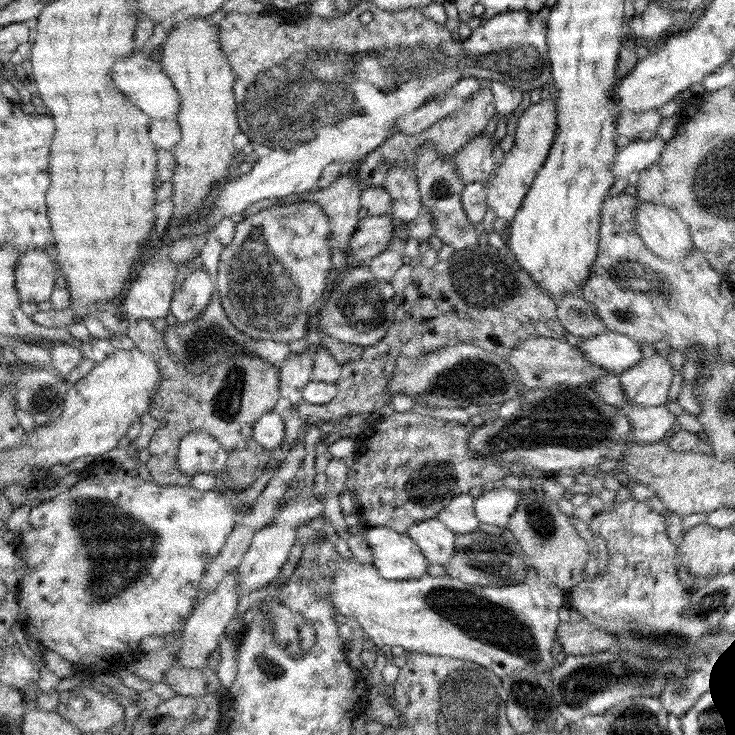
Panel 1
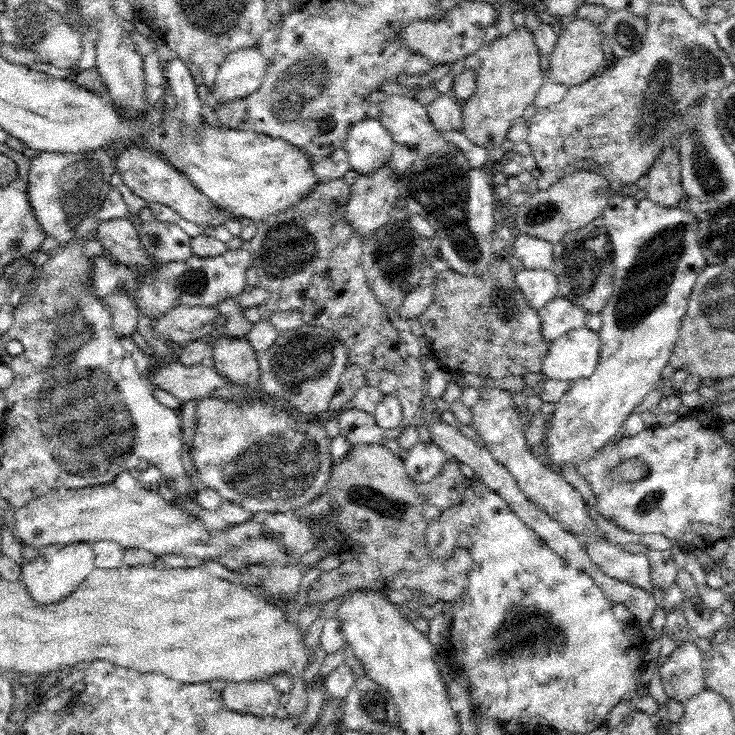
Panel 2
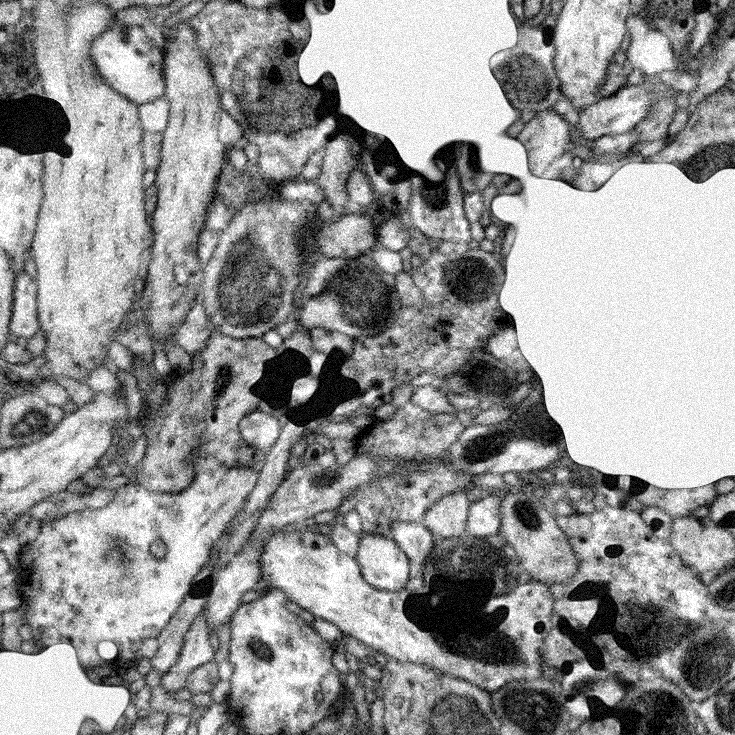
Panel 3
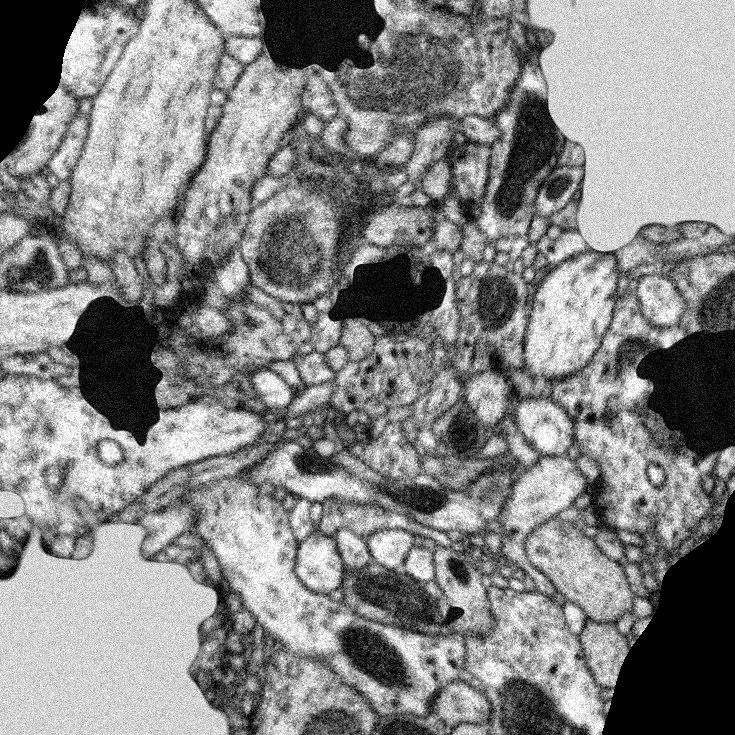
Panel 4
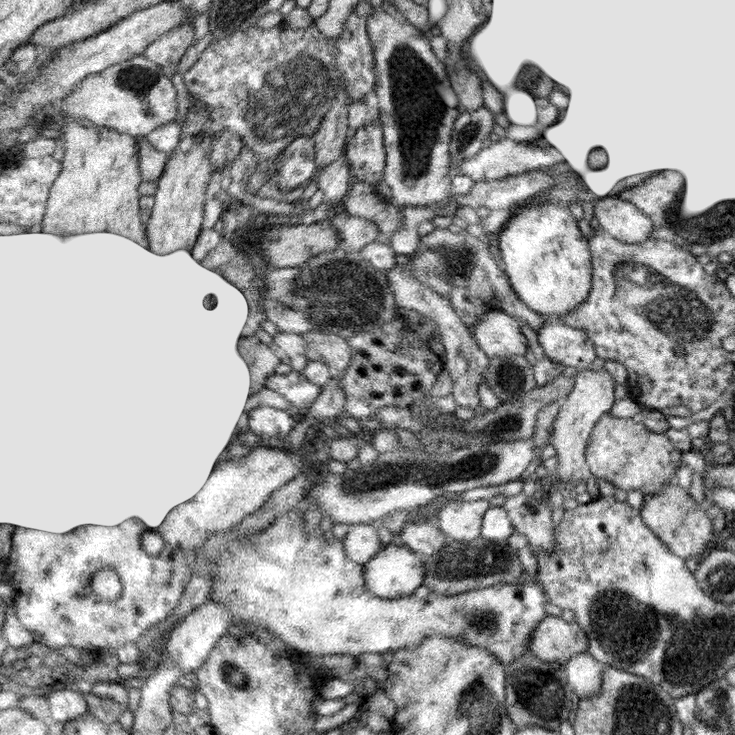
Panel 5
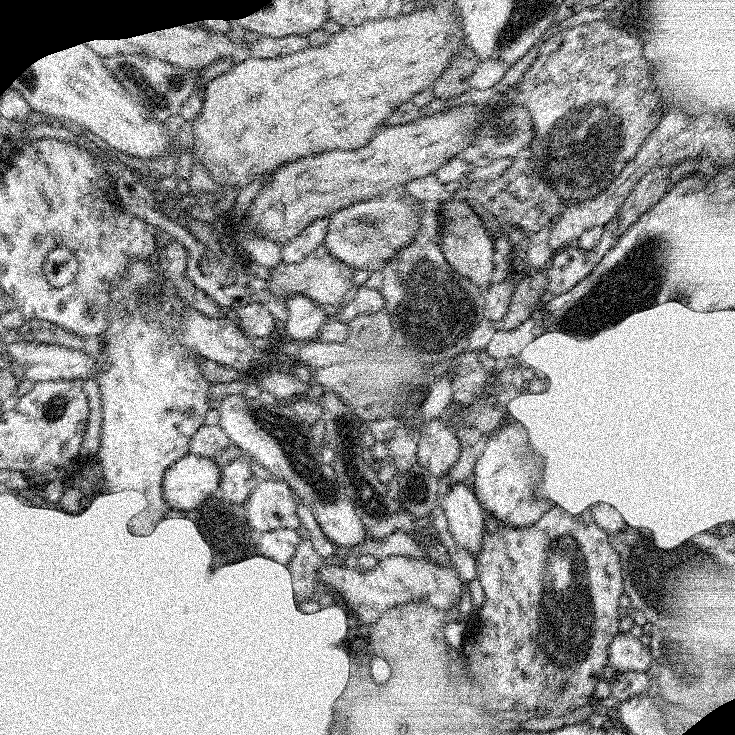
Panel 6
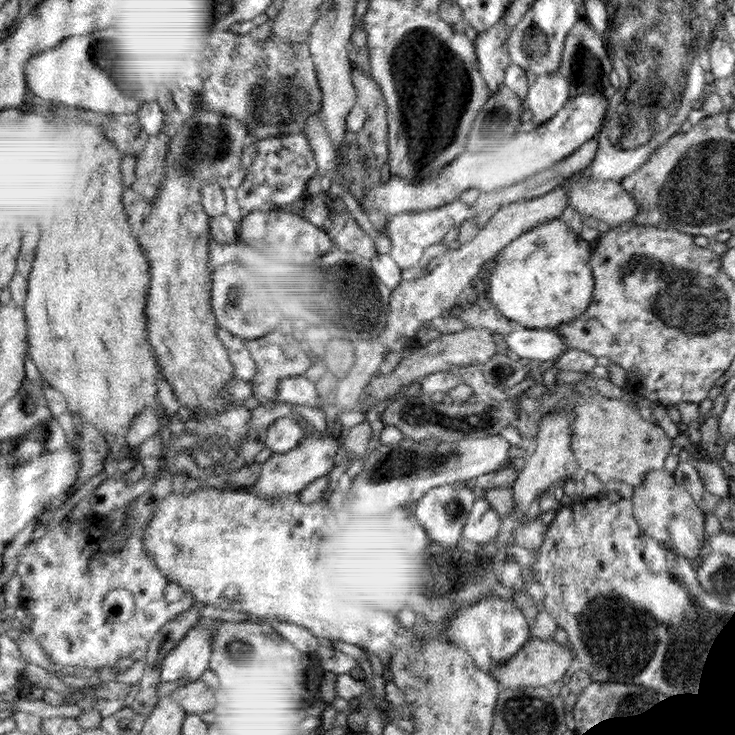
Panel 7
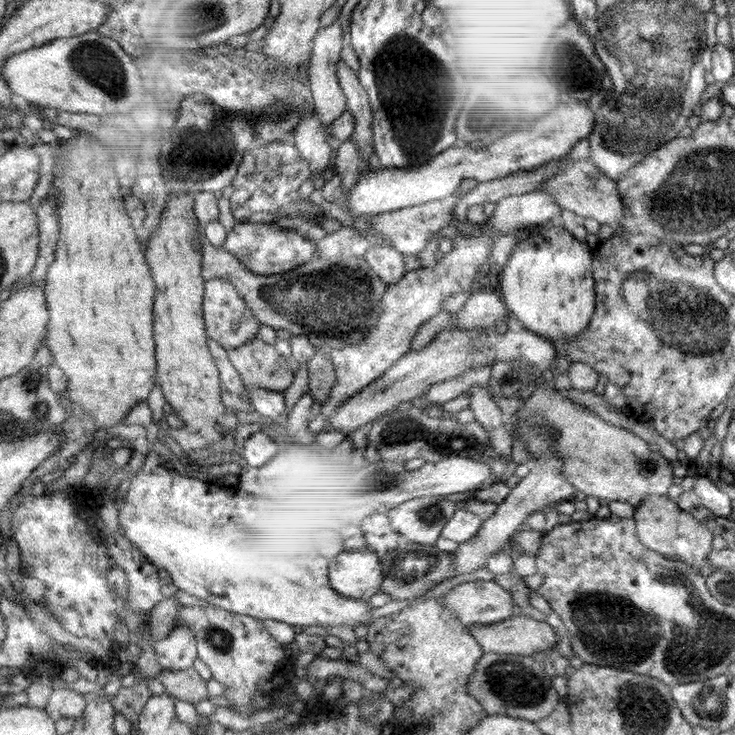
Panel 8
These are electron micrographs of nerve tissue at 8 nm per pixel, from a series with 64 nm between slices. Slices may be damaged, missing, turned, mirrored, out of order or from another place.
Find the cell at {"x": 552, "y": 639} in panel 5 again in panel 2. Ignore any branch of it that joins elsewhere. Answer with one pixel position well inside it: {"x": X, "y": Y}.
{"x": 664, "y": 186}

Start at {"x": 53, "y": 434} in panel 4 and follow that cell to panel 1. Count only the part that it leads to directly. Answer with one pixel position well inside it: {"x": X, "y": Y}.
{"x": 112, "y": 559}

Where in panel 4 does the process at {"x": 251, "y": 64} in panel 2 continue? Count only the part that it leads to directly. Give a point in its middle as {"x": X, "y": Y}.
{"x": 662, "y": 305}

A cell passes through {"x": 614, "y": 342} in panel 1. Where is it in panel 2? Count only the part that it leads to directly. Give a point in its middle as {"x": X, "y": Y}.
{"x": 369, "y": 146}

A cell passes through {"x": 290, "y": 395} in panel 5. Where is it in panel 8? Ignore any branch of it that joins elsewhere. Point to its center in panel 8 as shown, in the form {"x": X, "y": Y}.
{"x": 272, "y": 405}

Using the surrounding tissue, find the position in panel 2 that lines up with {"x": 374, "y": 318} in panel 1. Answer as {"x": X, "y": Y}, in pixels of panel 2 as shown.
{"x": 319, "y": 347}

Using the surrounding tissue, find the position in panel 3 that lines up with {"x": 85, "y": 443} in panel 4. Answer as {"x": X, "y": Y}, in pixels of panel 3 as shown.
{"x": 135, "y": 551}

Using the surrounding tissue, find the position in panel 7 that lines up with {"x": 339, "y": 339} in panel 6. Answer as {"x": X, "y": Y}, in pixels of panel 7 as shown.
{"x": 339, "y": 378}

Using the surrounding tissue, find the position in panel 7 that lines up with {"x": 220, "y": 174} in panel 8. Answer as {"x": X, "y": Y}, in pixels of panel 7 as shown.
{"x": 222, "y": 164}

